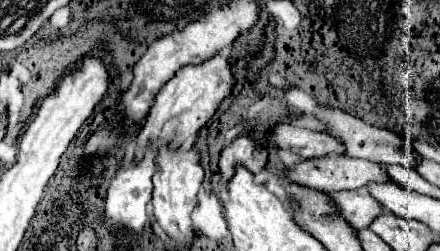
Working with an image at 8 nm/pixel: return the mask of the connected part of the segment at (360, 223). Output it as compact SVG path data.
M324 191L338 207L338 217L350 223L354 229L364 229L374 217L380 215L380 205L370 195L358 195L354 191Z

